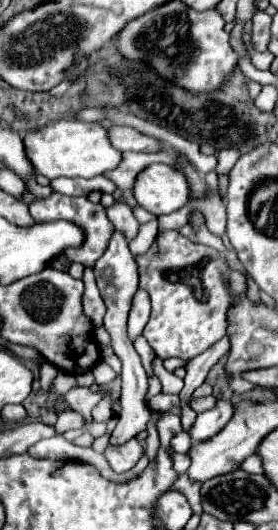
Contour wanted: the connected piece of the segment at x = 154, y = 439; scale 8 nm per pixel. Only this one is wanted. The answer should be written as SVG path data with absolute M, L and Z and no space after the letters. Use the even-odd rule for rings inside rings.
M151 412L151 420L147 424L147 438L145 438L145 450L147 450L147 458L149 460L155 460L157 456L157 450L159 450L159 434L157 434L157 428L155 428L155 412Z

